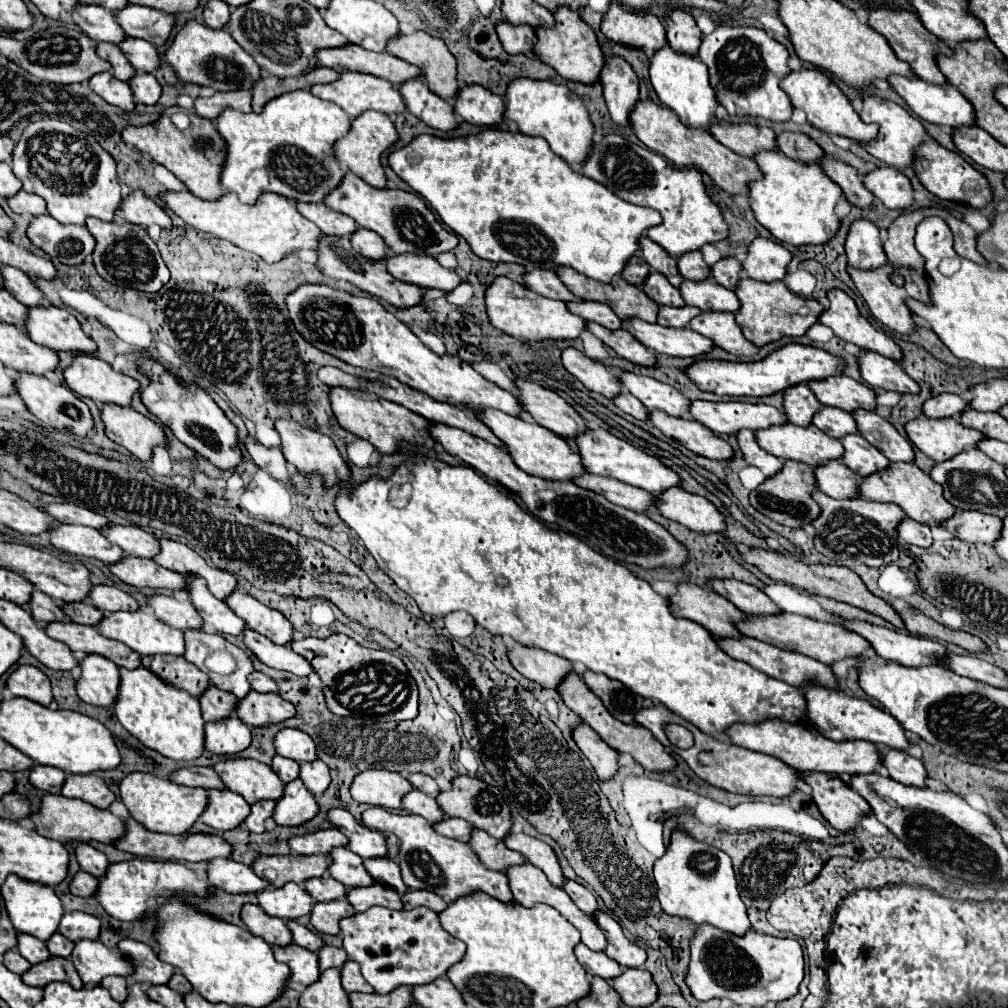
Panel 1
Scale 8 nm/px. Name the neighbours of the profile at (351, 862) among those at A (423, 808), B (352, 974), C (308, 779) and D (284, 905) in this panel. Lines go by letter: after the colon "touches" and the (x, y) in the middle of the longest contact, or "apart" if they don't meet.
A: apart
B: apart
C: apart
D: apart

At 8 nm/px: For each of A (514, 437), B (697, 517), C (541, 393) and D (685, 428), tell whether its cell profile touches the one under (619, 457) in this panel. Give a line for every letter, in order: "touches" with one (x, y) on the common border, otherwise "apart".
A: touches (580, 455)
B: touches (669, 489)
C: touches (581, 433)
D: apart

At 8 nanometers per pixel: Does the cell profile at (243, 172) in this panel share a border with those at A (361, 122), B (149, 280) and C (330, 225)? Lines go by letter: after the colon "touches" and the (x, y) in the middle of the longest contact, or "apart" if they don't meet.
A: touches (334, 142)
B: apart
C: touches (307, 201)

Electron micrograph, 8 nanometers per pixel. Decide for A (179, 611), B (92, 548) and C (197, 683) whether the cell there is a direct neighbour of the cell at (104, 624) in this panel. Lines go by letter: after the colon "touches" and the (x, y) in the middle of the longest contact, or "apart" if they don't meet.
A: touches (166, 624)
B: apart
C: touches (162, 653)

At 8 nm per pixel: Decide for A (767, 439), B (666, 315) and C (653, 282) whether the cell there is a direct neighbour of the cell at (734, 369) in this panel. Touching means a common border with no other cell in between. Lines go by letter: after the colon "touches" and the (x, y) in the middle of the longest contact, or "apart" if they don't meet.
A: apart
B: apart
C: apart

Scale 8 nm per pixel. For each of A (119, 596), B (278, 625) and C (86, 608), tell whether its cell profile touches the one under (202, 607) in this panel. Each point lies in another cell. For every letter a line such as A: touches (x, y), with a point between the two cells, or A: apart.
A: apart
B: touches (234, 612)
C: apart

